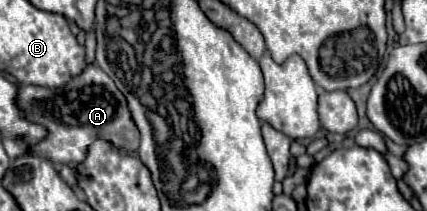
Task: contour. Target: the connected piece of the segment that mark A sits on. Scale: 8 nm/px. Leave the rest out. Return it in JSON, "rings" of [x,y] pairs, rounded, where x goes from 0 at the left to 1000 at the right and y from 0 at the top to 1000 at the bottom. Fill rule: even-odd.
{"rings":[[[225,303],[201,313],[192,351],[173,360],[141,417],[103,417],[56,398],[42,408],[37,502],[47,540],[112,616],[112,645],[70,692],[70,720],[112,749],[122,777],[183,777],[197,758],[206,692],[225,654],[244,654],[295,720],[319,720],[328,692],[328,626],[300,540],[300,502],[258,360],[230,332]]]}

